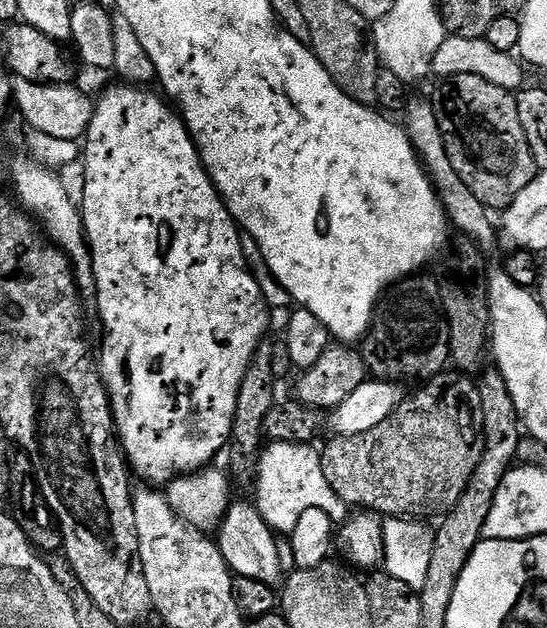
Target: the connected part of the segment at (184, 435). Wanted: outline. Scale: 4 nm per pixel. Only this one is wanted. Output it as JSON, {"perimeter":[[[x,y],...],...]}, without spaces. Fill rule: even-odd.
{"perimeter":[[[141,86],[113,88],[102,100],[96,101],[93,122],[83,137],[85,185],[81,188],[79,211],[91,253],[97,308],[101,311],[101,324],[105,327],[105,353],[101,356],[99,366],[112,400],[116,431],[119,433],[123,451],[134,469],[141,468],[142,474],[150,476],[153,480],[161,479],[163,482],[169,482],[182,474],[194,474],[202,469],[208,469],[214,463],[212,460],[224,450],[225,443],[230,443],[241,384],[258,355],[257,347],[260,346],[261,339],[269,328],[269,308],[265,305],[260,282],[249,273],[249,264],[245,261],[245,248],[241,245],[242,233],[239,231],[239,225],[221,199],[221,193],[210,180],[208,172],[205,171],[185,121],[160,95],[152,96],[144,90],[146,89]]]}

